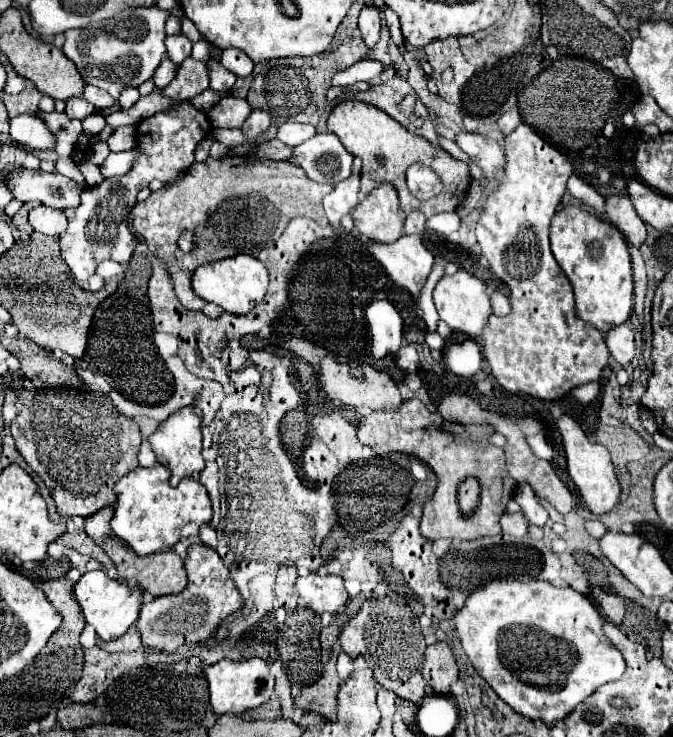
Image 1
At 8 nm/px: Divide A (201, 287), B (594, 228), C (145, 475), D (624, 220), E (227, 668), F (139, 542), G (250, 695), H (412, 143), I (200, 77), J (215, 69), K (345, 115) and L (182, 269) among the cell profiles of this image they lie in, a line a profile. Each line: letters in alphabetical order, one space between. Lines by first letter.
A
B
C F
D
E G
H K
I
J
L

